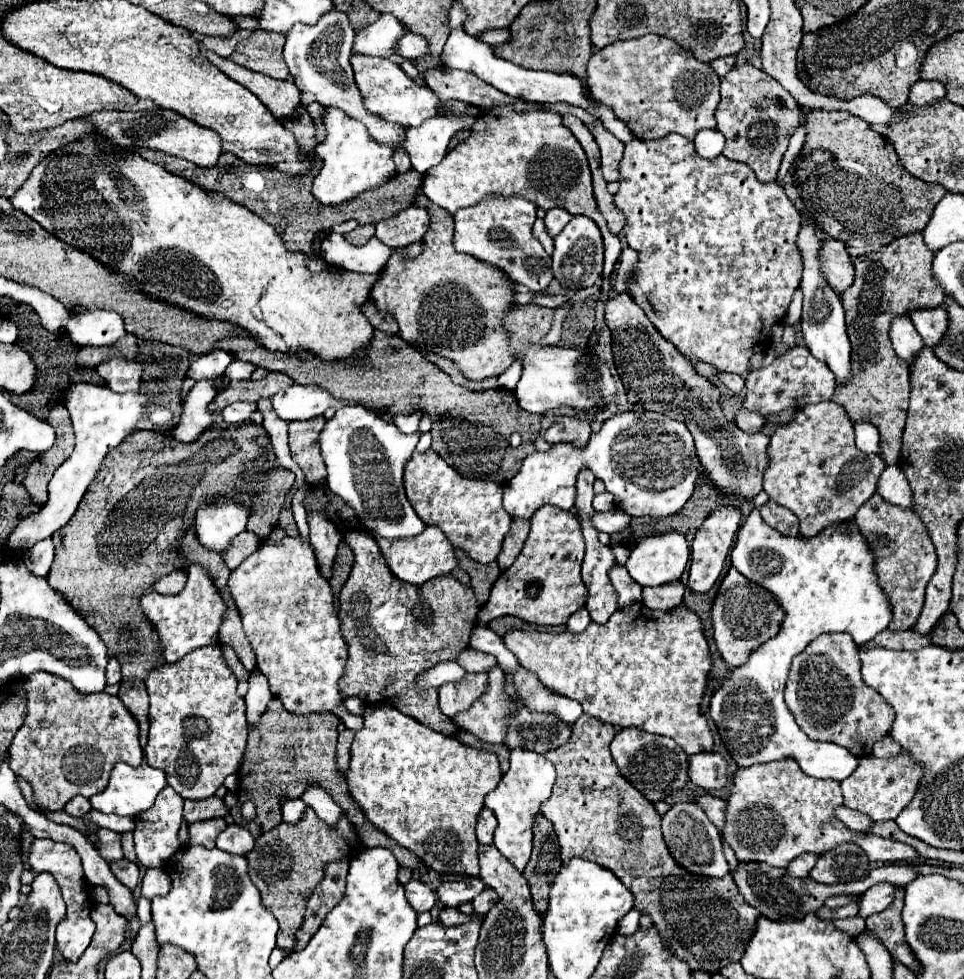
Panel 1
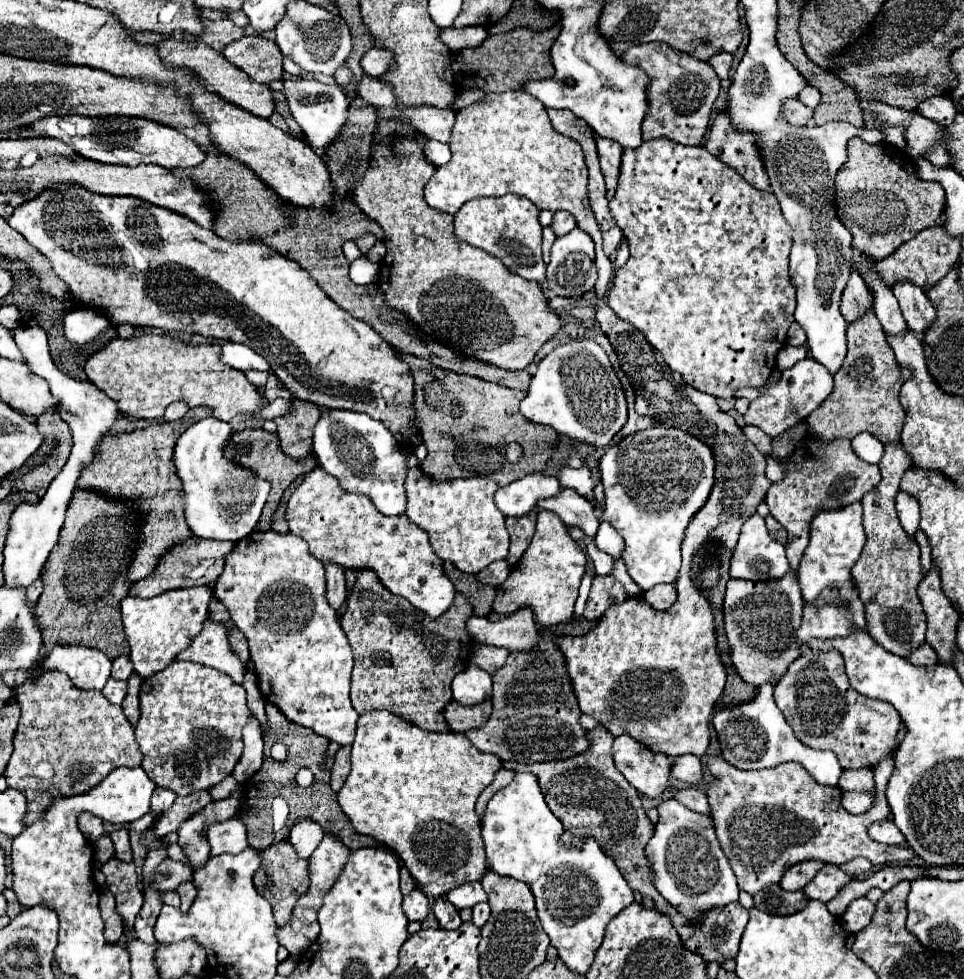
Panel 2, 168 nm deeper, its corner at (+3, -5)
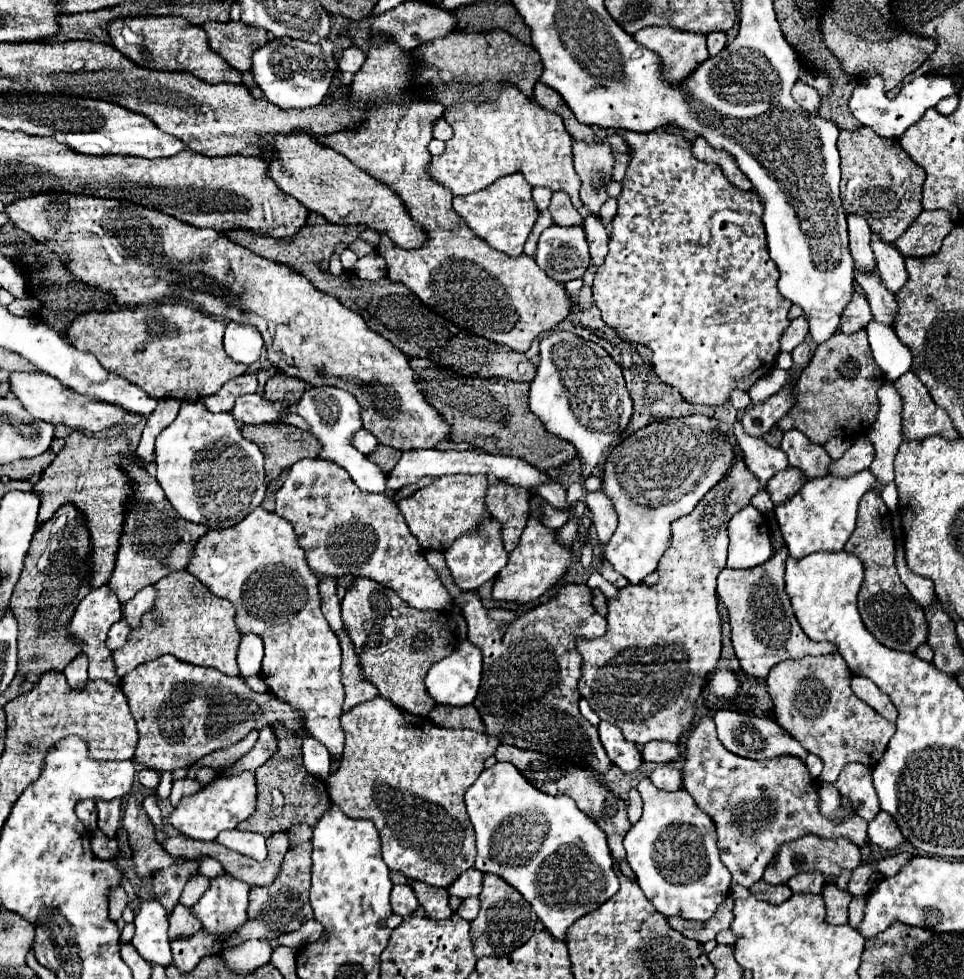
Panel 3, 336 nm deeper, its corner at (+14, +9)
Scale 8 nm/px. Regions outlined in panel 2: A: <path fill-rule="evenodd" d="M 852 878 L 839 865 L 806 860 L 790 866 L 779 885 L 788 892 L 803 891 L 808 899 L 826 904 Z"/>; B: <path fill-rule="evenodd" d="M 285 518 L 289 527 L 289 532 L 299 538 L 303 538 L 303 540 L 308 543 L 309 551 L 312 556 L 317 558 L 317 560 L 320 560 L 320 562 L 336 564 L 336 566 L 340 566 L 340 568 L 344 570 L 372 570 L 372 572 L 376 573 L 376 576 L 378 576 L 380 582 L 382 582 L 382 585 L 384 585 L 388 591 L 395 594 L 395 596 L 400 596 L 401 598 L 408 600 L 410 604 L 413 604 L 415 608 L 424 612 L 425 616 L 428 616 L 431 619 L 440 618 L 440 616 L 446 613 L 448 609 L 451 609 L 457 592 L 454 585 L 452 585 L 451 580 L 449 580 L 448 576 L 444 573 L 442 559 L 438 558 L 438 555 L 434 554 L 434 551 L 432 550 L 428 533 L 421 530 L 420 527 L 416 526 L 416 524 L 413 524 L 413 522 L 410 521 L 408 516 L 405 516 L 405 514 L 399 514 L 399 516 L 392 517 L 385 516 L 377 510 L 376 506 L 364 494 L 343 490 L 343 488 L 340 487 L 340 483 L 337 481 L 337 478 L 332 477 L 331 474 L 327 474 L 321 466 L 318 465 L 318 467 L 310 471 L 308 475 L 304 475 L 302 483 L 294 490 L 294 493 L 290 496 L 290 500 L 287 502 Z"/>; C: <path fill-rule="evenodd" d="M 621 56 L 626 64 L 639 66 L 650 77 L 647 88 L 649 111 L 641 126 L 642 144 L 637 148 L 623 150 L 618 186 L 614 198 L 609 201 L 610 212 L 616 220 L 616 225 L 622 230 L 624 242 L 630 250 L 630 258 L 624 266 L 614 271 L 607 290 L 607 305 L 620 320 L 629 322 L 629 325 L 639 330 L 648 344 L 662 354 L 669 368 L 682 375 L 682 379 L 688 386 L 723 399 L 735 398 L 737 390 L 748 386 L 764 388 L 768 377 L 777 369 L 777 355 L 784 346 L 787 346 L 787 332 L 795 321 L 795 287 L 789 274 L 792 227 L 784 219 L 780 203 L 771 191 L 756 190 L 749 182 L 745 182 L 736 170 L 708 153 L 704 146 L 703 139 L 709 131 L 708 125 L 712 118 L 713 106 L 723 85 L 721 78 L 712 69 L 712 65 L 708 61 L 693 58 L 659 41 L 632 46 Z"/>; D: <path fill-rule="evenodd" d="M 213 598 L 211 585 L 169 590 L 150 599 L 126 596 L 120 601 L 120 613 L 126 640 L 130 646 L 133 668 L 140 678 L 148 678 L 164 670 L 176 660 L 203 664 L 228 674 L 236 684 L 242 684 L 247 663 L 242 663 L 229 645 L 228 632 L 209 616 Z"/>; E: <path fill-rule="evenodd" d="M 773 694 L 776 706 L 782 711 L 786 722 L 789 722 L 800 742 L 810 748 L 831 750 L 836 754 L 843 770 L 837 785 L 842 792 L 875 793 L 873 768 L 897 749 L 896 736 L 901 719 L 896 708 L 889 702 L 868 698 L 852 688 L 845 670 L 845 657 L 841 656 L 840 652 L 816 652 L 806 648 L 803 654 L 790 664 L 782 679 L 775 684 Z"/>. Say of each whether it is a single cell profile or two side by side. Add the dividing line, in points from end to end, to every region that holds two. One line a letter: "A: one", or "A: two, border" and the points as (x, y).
A: two, border (825, 863), (802, 888), (803, 890)
B: one
C: two, border (643, 141), (666, 137), (684, 145), (703, 144)
D: two, border (208, 614), (203, 620), (199, 631), (175, 656), (176, 658)
E: two, border (872, 769), (860, 767), (843, 770)

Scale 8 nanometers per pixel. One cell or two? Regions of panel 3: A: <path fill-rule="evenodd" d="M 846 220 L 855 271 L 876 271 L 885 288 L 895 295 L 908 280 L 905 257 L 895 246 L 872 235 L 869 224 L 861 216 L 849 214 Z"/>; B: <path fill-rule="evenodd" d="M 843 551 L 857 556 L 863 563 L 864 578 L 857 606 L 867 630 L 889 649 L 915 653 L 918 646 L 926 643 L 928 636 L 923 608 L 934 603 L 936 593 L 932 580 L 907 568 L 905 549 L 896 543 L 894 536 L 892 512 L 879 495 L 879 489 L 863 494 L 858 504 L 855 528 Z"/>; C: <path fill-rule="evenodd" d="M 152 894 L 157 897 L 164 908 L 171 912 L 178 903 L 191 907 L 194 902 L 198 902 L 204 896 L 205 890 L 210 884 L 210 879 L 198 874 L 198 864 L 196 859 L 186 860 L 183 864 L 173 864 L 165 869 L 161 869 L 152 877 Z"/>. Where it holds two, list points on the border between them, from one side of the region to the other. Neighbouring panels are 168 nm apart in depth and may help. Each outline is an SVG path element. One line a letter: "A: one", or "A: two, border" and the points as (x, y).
A: two, border (872, 235), (870, 237), (870, 247), (874, 256), (876, 270)
B: two, border (897, 544), (895, 546), (894, 564), (898, 577), (910, 595), (922, 608)
C: two, border (197, 873), (194, 872), (186, 880), (178, 899), (179, 902)

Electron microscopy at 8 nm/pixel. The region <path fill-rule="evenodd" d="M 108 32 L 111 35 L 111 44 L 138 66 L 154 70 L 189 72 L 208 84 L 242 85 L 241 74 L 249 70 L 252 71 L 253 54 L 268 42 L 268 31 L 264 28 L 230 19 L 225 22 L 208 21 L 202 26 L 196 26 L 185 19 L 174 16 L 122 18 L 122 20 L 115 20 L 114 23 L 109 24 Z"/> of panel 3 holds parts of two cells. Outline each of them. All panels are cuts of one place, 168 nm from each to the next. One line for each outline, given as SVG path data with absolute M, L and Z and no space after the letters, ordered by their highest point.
M180 17L122 18L109 24L108 32L111 35L111 44L138 66L154 70L189 72L208 84L243 84L242 73L231 67L218 52L211 49L202 26L190 24Z
M230 19L225 22L208 21L202 25L202 28L207 34L211 49L218 52L221 57L239 73L247 72L249 70L252 71L253 54L268 42L267 30L250 26L250 24L244 24L244 22L241 21L237 22Z

